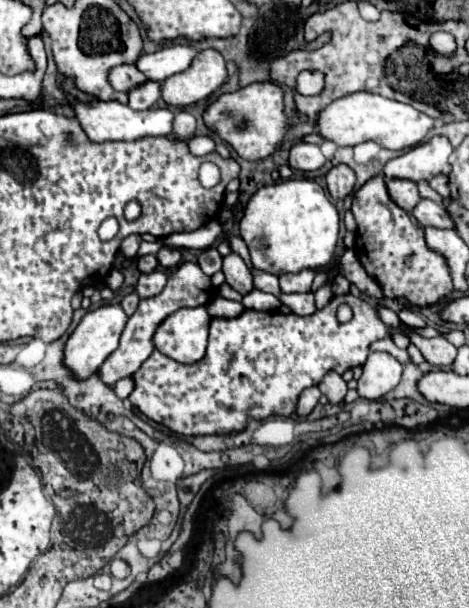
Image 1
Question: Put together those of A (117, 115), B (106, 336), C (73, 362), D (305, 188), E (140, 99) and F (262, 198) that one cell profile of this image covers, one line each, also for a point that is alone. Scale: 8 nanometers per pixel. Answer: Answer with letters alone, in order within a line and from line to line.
A
B C
D F
E

